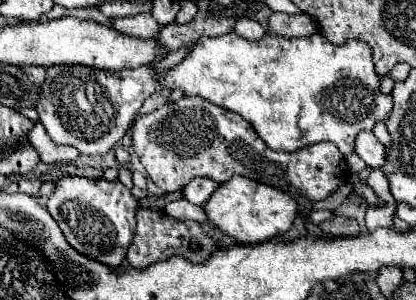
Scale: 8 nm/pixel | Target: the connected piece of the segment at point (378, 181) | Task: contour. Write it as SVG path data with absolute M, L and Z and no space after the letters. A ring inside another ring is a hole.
M371 170L371 174L369 174L369 186L373 186L373 188L377 188L375 192L381 196L381 198L391 198L389 196L389 192L387 192L387 178L383 176L383 172L381 170Z

